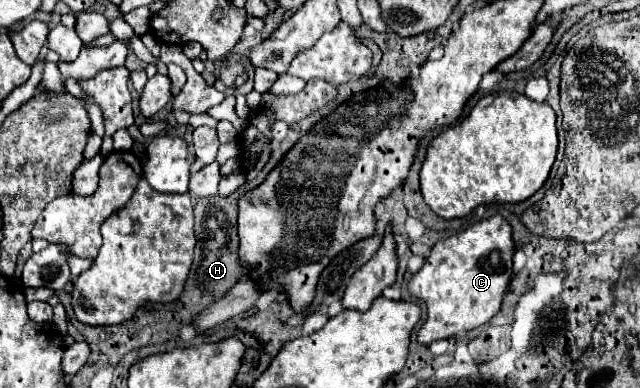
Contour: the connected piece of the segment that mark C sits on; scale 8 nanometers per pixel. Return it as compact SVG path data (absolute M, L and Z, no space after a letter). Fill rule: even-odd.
M500 214L476 222L456 236L436 242L424 266L408 284L410 294L424 300L428 306L428 318L418 330L418 342L428 346L438 338L470 332L492 320L510 286L512 256L512 226Z

